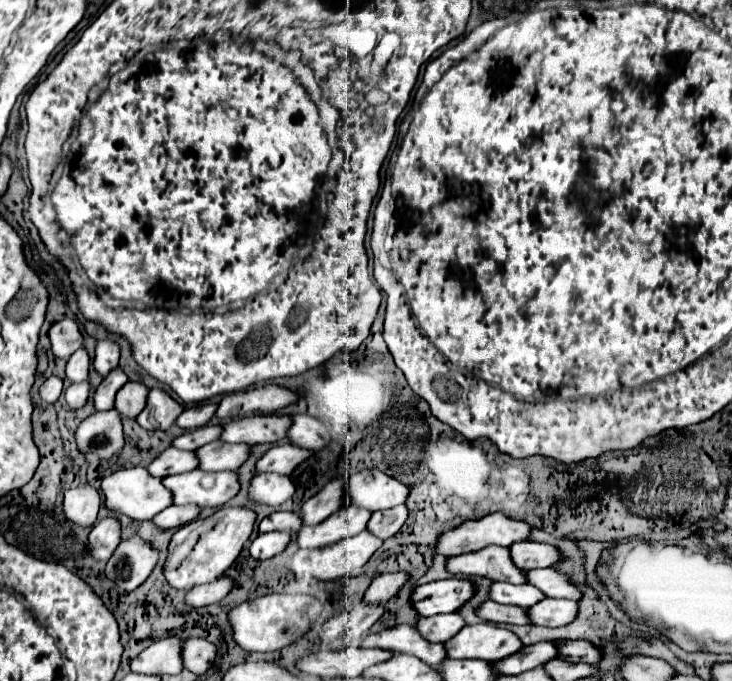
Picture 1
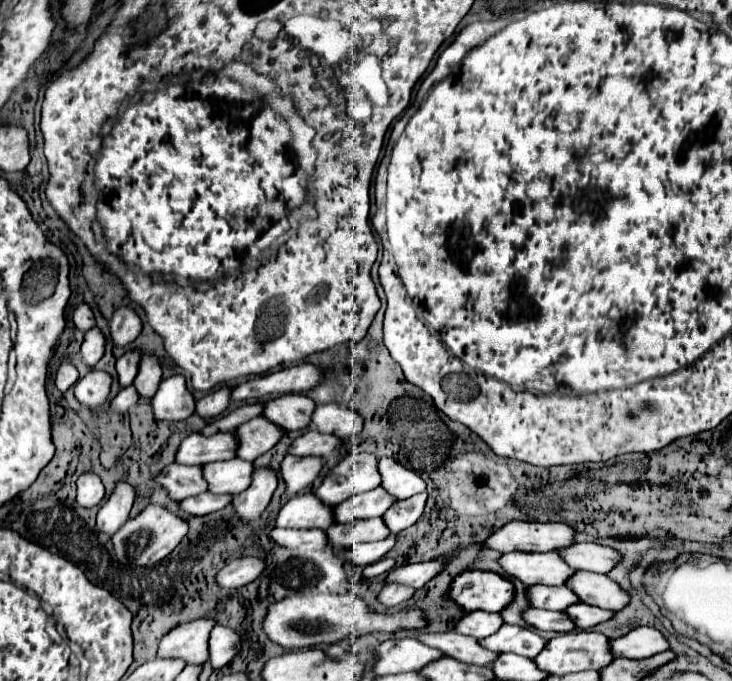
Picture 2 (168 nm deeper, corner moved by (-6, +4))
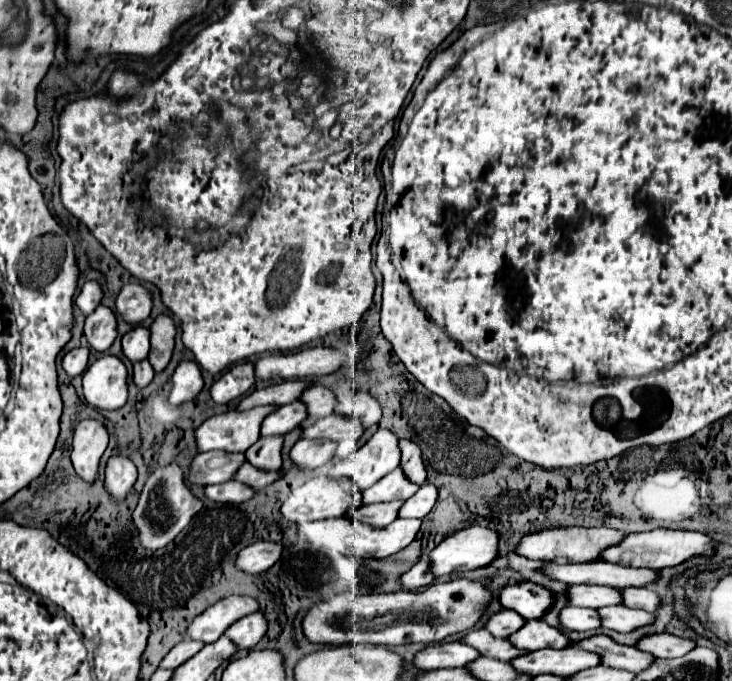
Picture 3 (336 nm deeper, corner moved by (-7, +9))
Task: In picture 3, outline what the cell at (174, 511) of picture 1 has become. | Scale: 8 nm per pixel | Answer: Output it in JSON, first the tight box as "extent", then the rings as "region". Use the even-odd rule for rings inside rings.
{"extent":[206,479,254,501],"region":[[[232,479],[226,483],[218,483],[218,485],[208,485],[206,487],[206,497],[212,501],[232,501],[232,499],[252,499],[254,497],[254,489],[248,485],[242,485],[240,481]]]}

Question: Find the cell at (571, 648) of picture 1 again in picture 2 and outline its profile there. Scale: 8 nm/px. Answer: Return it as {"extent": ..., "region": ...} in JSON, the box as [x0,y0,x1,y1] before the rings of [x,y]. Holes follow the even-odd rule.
{"extent":[611,626,669,660],"region":[[[639,626],[627,632],[623,638],[611,638],[611,654],[615,654],[615,658],[641,660],[659,654],[667,648],[669,646],[663,634],[651,626]]]}

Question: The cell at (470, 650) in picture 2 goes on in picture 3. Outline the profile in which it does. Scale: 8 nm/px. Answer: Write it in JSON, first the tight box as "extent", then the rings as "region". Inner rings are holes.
{"extent":[462,629,528,661],"region":[[[486,629],[468,631],[468,635],[462,639],[462,643],[468,643],[474,649],[478,649],[482,655],[492,657],[492,659],[500,659],[500,661],[512,661],[512,659],[528,653],[526,649],[516,649],[508,639],[492,637],[492,633],[488,633]]]}

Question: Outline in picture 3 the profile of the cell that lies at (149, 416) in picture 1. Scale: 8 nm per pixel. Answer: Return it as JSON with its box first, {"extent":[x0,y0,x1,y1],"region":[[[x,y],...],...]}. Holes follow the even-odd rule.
{"extent":[170,361,202,405],"region":[[[182,361],[174,375],[172,375],[172,393],[170,393],[170,403],[180,405],[190,399],[194,399],[200,389],[202,389],[202,371],[196,361]]]}

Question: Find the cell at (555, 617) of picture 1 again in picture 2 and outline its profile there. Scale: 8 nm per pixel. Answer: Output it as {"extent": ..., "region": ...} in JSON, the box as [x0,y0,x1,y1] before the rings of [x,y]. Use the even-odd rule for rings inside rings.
{"extent":[563,602,613,630],"region":[[[575,602],[575,606],[569,606],[567,610],[563,610],[571,620],[573,624],[579,628],[579,630],[587,630],[587,628],[593,628],[595,624],[599,622],[605,622],[613,616],[611,610],[603,610],[599,606],[591,606],[591,604],[585,604],[585,602]]]}

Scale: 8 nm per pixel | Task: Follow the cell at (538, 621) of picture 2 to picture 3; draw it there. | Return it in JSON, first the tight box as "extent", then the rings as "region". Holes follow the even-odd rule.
{"extent":[560,607,600,631],"region":[[[566,607],[560,613],[560,621],[564,627],[572,631],[592,631],[600,629],[600,615],[594,609],[582,609],[582,607]]]}

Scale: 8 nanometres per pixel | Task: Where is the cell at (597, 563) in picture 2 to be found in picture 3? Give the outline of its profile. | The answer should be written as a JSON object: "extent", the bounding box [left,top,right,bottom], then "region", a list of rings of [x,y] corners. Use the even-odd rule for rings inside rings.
{"extent":[602,529,716,569],"region":[[[654,529],[648,533],[632,533],[620,545],[608,547],[602,555],[604,555],[604,561],[626,565],[626,567],[664,569],[664,567],[676,567],[694,557],[712,559],[714,553],[716,553],[716,543],[704,533],[686,531],[686,529]]]}

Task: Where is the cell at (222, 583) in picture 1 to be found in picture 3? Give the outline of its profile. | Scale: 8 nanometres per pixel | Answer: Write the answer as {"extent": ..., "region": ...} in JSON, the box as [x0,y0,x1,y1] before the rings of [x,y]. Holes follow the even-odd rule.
{"extent":[238,541,282,573],"region":[[[258,541],[258,545],[248,545],[246,549],[240,551],[238,555],[238,569],[246,573],[262,573],[268,571],[282,555],[282,545],[272,543],[272,541]]]}

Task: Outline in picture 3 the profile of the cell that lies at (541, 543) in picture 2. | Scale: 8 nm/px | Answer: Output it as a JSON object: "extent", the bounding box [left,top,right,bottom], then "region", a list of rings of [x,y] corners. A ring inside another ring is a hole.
{"extent":[516,527,626,563],"region":[[[570,527],[570,529],[548,529],[548,531],[540,531],[534,535],[528,535],[520,541],[520,545],[516,547],[518,555],[524,555],[528,559],[536,559],[536,561],[552,561],[552,563],[584,563],[584,561],[598,561],[602,557],[602,551],[618,545],[622,539],[626,537],[626,533],[616,531],[616,529],[608,529],[608,527],[598,527],[598,529],[584,529],[584,527]]]}

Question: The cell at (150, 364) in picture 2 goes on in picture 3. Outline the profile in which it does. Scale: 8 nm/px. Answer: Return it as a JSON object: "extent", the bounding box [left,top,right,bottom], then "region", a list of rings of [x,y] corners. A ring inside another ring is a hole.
{"extent":[148,315,176,373],"region":[[[158,315],[150,327],[150,353],[148,353],[148,359],[154,367],[156,373],[164,371],[166,365],[170,363],[170,357],[172,357],[172,351],[174,351],[174,337],[176,337],[176,325],[172,321],[172,317],[168,315]]]}

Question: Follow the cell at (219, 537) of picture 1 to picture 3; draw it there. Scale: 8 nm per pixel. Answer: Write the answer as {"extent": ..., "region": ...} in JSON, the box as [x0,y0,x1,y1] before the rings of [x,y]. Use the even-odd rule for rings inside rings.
{"extent":[246,437,284,471],"region":[[[260,437],[256,445],[252,445],[246,451],[248,463],[252,463],[258,469],[276,471],[282,467],[282,443],[284,437]]]}

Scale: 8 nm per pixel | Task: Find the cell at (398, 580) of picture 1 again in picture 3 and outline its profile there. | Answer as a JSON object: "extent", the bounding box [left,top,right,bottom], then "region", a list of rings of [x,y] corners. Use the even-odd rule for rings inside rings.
{"extent":[432,525,498,577],"region":[[[472,525],[448,535],[432,553],[436,577],[488,567],[498,555],[498,531]]]}

